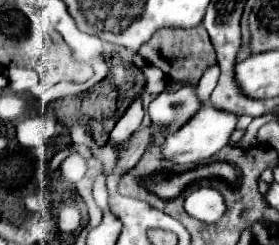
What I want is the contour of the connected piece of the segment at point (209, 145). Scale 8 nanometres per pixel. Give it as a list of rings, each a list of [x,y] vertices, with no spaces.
[[[206,103],[178,133],[166,135],[166,143],[162,147],[166,159],[174,163],[202,163],[216,155],[224,145],[228,145],[232,131],[236,129],[238,115],[224,113],[222,109],[214,109],[214,105]]]

